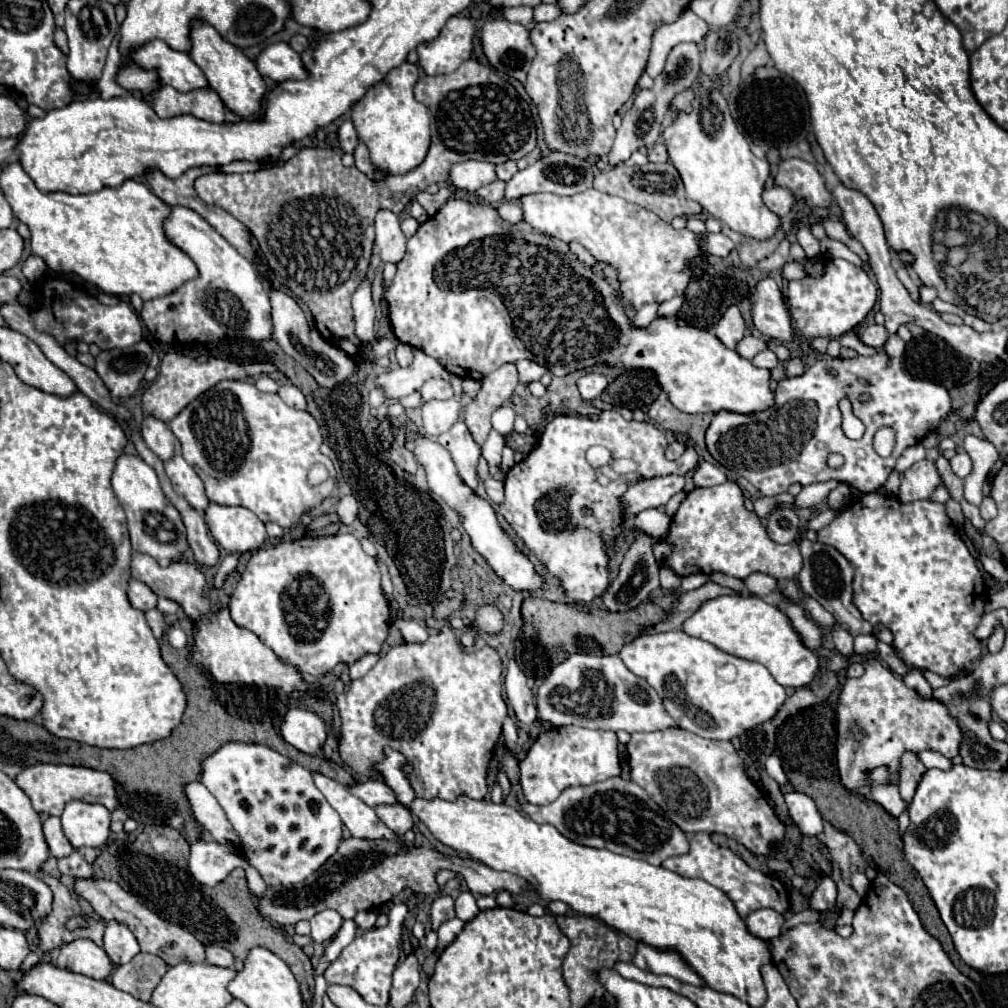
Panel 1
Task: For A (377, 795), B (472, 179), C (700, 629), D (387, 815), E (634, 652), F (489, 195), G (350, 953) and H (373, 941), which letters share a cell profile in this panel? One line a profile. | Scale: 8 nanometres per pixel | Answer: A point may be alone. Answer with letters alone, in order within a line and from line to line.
A
B
C
D
E
F
G H

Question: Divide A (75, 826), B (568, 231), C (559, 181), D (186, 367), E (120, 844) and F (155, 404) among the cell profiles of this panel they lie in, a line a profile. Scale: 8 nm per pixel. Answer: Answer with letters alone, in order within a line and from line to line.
A
B
C
D F
E

